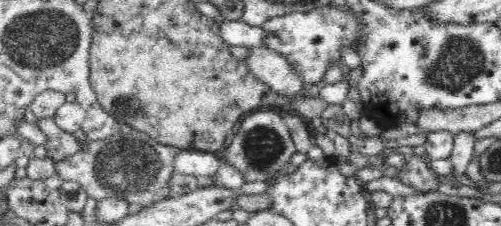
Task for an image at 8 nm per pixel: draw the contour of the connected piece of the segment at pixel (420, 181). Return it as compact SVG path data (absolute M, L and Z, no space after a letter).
M407 154L404 159L404 165L400 167L397 180L403 182L407 187L413 187L417 191L424 193L438 193L442 181L429 166L429 156Z

